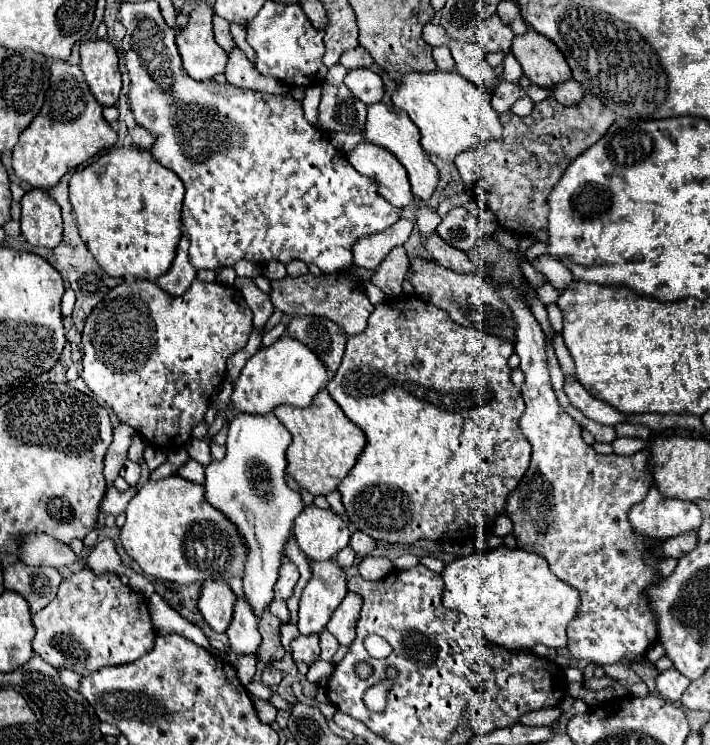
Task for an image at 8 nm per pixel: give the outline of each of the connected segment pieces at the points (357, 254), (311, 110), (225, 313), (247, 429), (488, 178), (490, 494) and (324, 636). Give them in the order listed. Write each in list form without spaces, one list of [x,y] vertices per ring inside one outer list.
[[[400,218],[392,228],[386,228],[384,232],[376,232],[376,236],[362,236],[354,246],[354,264],[366,270],[374,270],[386,254],[408,240],[412,234],[412,222],[406,218]]]
[[[310,86],[306,88],[304,92],[304,116],[310,124],[316,124],[316,112],[318,112],[318,104],[320,104],[320,94],[322,94],[322,88],[320,86]]]
[[[198,278],[182,296],[170,296],[152,280],[122,282],[90,312],[84,332],[84,370],[86,386],[108,404],[120,422],[134,428],[152,446],[164,452],[188,446],[192,428],[204,422],[208,402],[226,378],[226,360],[242,350],[252,332],[252,312],[242,294],[224,284],[206,284]]]
[[[272,412],[268,416],[236,414],[228,426],[226,458],[205,468],[206,500],[224,512],[246,540],[248,562],[242,582],[246,600],[256,618],[260,618],[274,600],[274,584],[280,558],[284,556],[284,542],[292,534],[296,516],[304,510],[300,494],[292,492],[284,480],[286,448],[290,442],[290,432]]]
[[[584,94],[576,106],[562,106],[558,100],[542,100],[534,110],[520,118],[512,112],[500,116],[504,134],[500,140],[484,142],[480,186],[486,192],[488,208],[496,214],[502,228],[518,236],[534,234],[548,226],[548,194],[562,178],[572,160],[596,144],[614,122],[614,112],[608,110],[596,96]]]
[[[416,298],[416,310],[404,310],[396,306],[394,302],[382,302],[380,306],[376,306],[372,316],[368,318],[366,330],[362,334],[348,338],[342,364],[336,376],[328,382],[330,396],[344,410],[344,414],[366,434],[364,452],[360,454],[354,468],[338,486],[348,520],[352,522],[356,530],[372,536],[376,542],[382,542],[382,544],[414,544],[418,540],[462,543],[466,537],[473,539],[471,528],[479,534],[490,532],[492,522],[504,514],[512,488],[520,484],[520,478],[524,478],[524,472],[528,470],[528,464],[530,464],[530,444],[518,426],[518,420],[524,412],[524,400],[510,380],[512,370],[508,366],[508,358],[512,354],[514,354],[512,342],[494,334],[484,334],[476,328],[464,328],[460,324],[454,324],[444,310],[434,308],[432,304],[424,304],[418,298]]]
[[[328,630],[320,632],[320,646],[322,646],[320,660],[328,660],[328,662],[332,660],[332,656],[336,654],[336,650],[340,648],[340,644],[336,644],[336,638]]]

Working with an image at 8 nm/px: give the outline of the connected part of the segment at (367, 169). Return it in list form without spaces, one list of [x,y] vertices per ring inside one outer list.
[[[360,142],[346,158],[362,176],[368,176],[378,184],[380,196],[384,196],[392,206],[404,210],[414,204],[406,170],[400,168],[400,162],[390,152],[384,152],[384,148],[374,144]]]

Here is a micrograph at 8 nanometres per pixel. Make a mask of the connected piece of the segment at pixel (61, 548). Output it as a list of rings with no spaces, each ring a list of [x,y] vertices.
[[[36,534],[26,536],[22,546],[22,562],[28,566],[72,566],[80,558],[66,546],[64,542],[48,536],[48,534]]]

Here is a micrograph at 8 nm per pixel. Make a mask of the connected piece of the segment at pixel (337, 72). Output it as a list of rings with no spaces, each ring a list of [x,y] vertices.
[[[336,64],[336,66],[332,66],[332,68],[328,70],[328,74],[326,74],[326,82],[328,82],[328,84],[336,84],[336,86],[340,86],[340,84],[344,82],[346,72],[348,72],[348,70],[346,70],[344,66]]]

